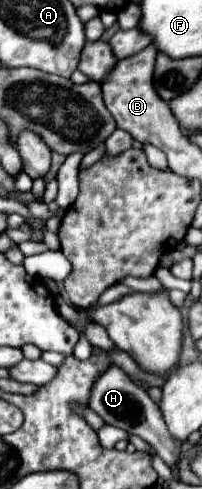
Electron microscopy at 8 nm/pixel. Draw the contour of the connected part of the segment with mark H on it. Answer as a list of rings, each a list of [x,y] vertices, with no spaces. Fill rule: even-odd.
[[[108,366],[106,370],[102,370],[92,386],[90,392],[90,400],[88,400],[90,408],[106,422],[112,426],[118,426],[126,432],[132,432],[136,436],[140,436],[142,440],[146,440],[150,446],[156,448],[156,454],[168,464],[174,466],[178,462],[180,456],[180,442],[174,440],[162,420],[162,414],[158,412],[156,402],[146,394],[146,390],[138,384],[132,382],[132,378],[120,368],[120,366]]]

